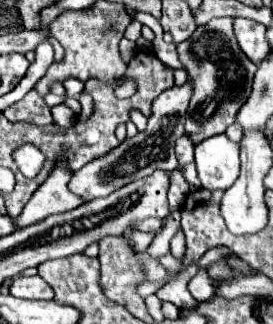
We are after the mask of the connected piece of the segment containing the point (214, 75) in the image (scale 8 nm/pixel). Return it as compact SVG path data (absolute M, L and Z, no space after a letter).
M229 17L213 19L205 25L199 25L187 41L177 45L177 49L193 83L193 97L185 121L185 135L189 135L193 145L197 145L207 137L225 133L225 129L235 123L235 113L239 113L243 101L247 101L247 97L251 95L257 65L251 63L239 49L233 33L233 19Z

